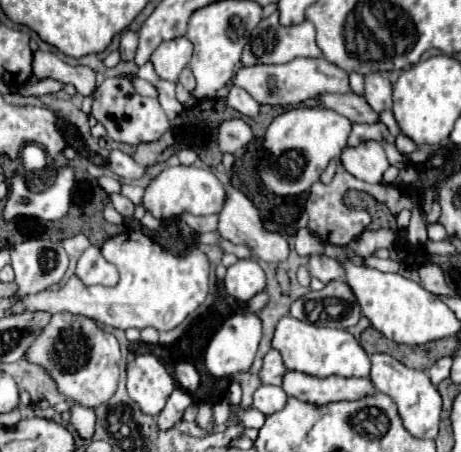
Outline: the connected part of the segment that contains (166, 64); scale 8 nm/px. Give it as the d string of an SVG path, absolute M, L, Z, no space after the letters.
M181 36L159 44L159 48L151 56L151 62L161 78L177 82L177 76L189 64L191 54L193 54L193 44L185 36Z

